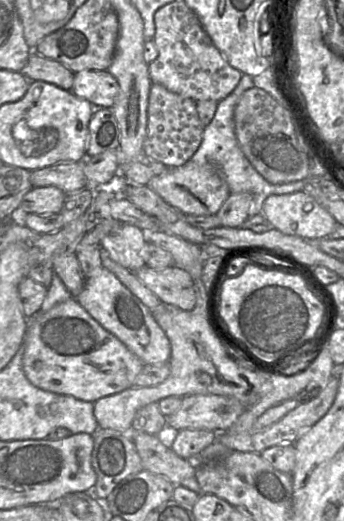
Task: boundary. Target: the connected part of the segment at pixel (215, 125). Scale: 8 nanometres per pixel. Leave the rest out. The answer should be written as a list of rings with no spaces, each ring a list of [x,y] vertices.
[[[243,74],[237,87],[226,98],[218,102],[212,121],[204,128],[201,144],[190,159],[190,161],[198,165],[206,163],[216,165],[221,170],[231,194],[251,194],[252,202],[248,210],[249,217],[261,213],[263,202],[269,195],[290,194],[303,191],[306,183],[309,181],[309,179],[303,179],[286,184],[271,184],[253,168],[242,152],[235,135],[234,110],[242,94],[253,87],[253,77]]]

